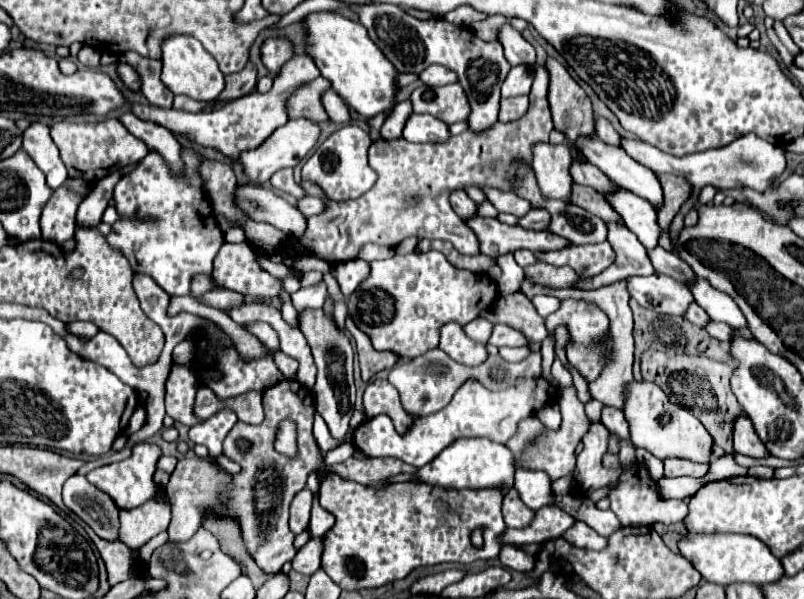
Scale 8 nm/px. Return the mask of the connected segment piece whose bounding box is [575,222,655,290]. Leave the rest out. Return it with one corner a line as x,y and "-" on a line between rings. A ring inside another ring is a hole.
607,222
607,228
609,228
607,240
613,246
617,258
615,258
613,266
609,266
609,270
601,272
599,276
577,282
575,288
579,288
579,290
597,290
601,286
613,284
617,280
625,280
629,276
649,276
655,272
653,266
649,264
645,246
641,246
641,242
637,242
635,234
629,234
629,230
625,230
625,226
621,226
621,222

